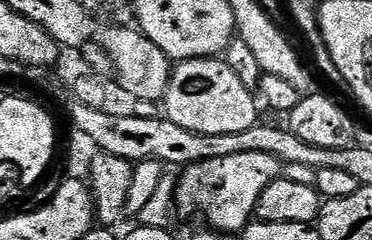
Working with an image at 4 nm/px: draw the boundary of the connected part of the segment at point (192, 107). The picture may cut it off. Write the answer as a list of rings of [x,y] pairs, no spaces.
[[[201,57],[180,61],[173,66],[164,98],[164,117],[177,126],[200,135],[236,135],[236,131],[248,131],[248,127],[259,124],[258,109],[260,110],[260,105],[255,94],[248,87],[244,87],[244,83],[240,83],[240,75],[236,75],[236,71],[232,71],[232,67],[228,67],[225,60]]]

